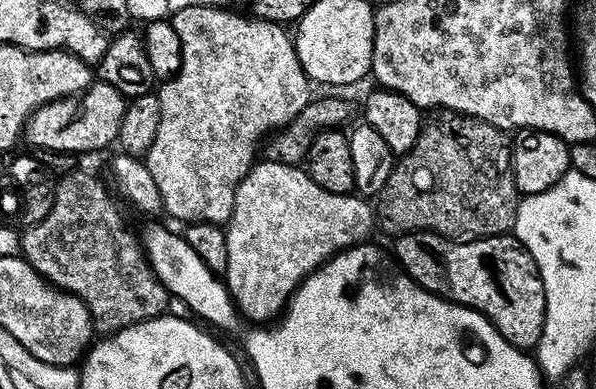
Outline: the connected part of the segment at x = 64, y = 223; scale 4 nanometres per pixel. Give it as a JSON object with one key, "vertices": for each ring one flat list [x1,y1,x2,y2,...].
{"vertices":[[72,172,55,181,53,206,46,218,23,229,19,251,28,264,55,288,78,297,89,311,97,333,111,334,143,320,165,315,170,293,154,274,139,235,128,229,112,196,88,172]]}

